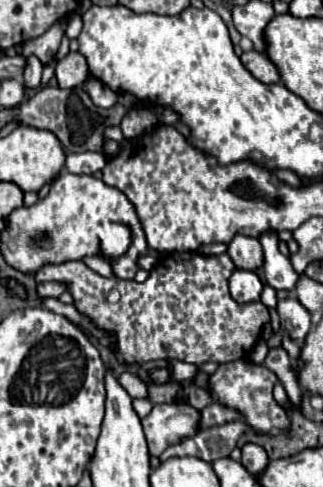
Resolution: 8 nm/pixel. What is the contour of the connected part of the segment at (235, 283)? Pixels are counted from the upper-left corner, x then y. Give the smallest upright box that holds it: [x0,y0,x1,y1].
[230,270,262,304]

